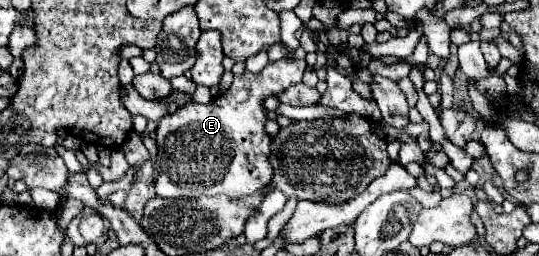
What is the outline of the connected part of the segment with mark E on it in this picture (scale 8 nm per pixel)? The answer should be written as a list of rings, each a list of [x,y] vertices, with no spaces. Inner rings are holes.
[[[279,59],[275,63],[267,63],[261,73],[249,73],[235,77],[233,85],[219,97],[215,97],[209,105],[187,103],[179,107],[175,113],[165,115],[157,127],[157,157],[155,157],[155,191],[159,197],[175,199],[175,197],[211,197],[225,193],[233,199],[253,195],[257,189],[263,189],[271,177],[269,165],[269,141],[271,137],[265,133],[265,107],[263,99],[283,89],[301,83],[301,77],[307,69],[305,59]]]

